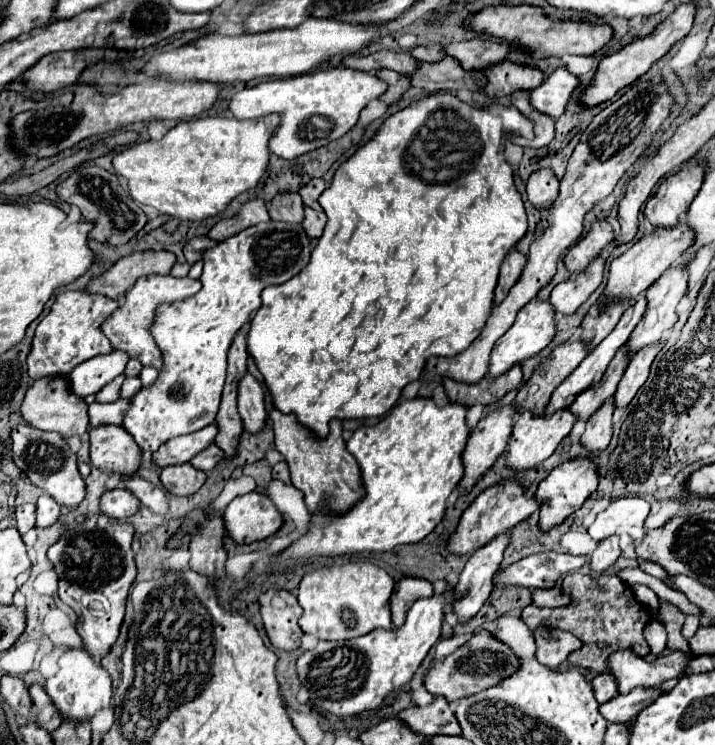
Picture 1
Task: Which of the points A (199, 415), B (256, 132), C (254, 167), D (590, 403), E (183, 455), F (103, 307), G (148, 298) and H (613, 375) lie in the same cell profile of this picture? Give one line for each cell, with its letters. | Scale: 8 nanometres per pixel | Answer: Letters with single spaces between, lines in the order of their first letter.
A
B C
D H
E
F
G

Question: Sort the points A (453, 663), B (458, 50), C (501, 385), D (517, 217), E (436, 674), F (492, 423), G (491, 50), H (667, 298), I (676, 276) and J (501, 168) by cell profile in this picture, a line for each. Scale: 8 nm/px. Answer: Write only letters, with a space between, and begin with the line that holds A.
A E
B G
C
D J
F
H I

